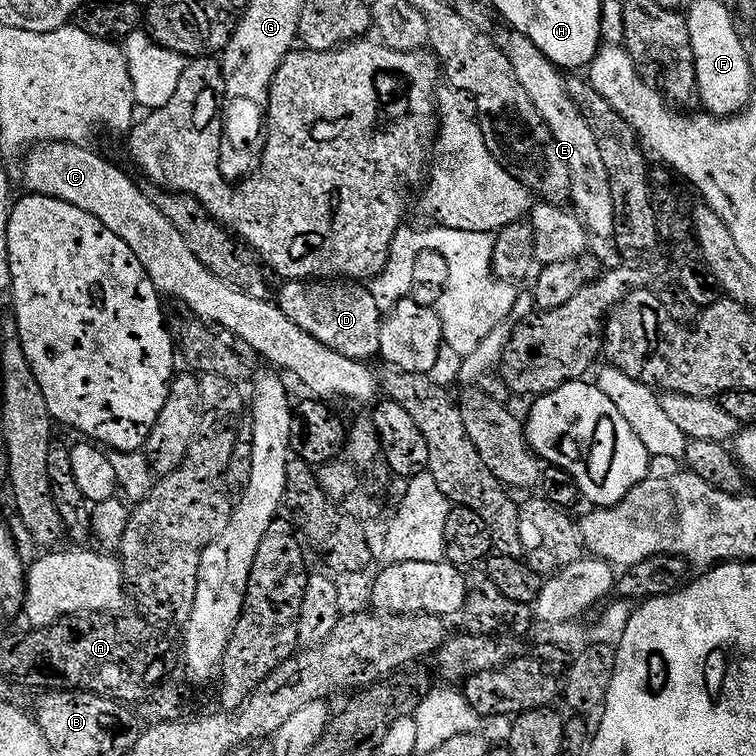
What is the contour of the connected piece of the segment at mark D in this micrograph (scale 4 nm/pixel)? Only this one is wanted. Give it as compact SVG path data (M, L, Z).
M290 280L283 285L279 308L302 331L310 333L326 347L359 361L371 361L380 356L380 304L356 282L305 282Z

